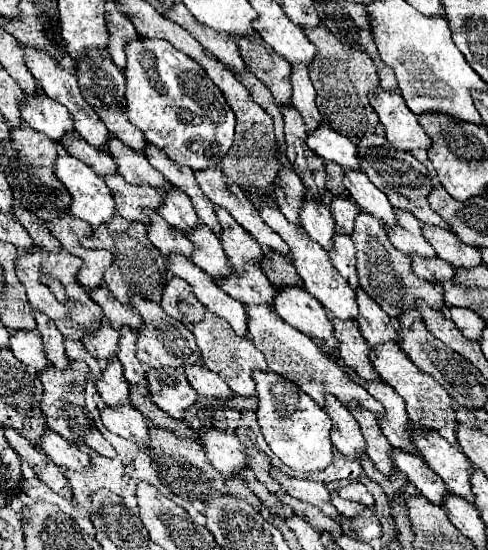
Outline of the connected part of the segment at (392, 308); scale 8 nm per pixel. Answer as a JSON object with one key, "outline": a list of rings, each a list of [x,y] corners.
{"outline":[[[361,212],[359,218],[355,220],[355,234],[351,240],[357,250],[355,262],[357,262],[357,276],[359,276],[361,288],[393,318],[395,324],[399,324],[401,314],[417,310],[419,300],[423,300],[431,310],[437,310],[437,312],[443,312],[447,308],[441,288],[431,282],[423,282],[413,274],[411,258],[399,252],[389,242],[387,230],[377,218],[371,218],[369,214]]]}

